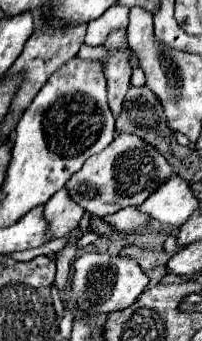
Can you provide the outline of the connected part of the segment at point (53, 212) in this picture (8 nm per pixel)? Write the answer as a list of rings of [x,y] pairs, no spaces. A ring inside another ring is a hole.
[[[61,188],[45,204],[45,214],[47,218],[51,218],[55,226],[55,238],[61,238],[67,236],[75,226],[79,226],[83,210],[79,208],[77,202],[71,200],[67,188]]]

